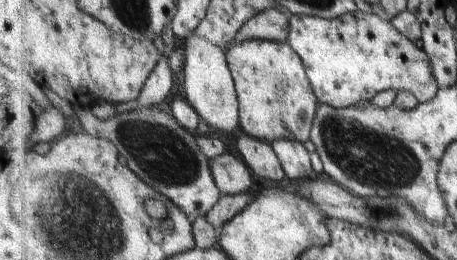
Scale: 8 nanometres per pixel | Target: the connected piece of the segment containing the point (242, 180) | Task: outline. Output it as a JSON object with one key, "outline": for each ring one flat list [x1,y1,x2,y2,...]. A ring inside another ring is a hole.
{"outline":[[226,150,211,160,211,170,217,186,225,194,243,194,253,186,253,174,243,159]]}

